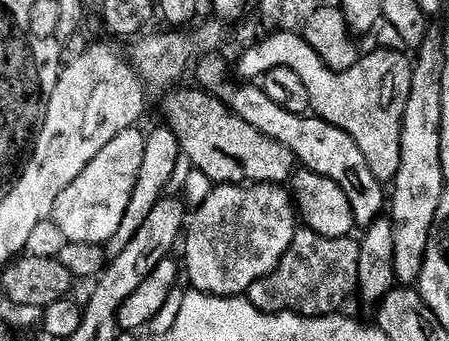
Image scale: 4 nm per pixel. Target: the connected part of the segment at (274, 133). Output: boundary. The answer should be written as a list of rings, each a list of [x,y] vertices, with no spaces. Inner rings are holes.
[[[205,55],[196,62],[196,84],[206,93],[213,94],[223,104],[229,106],[235,115],[239,115],[239,119],[243,119],[243,123],[251,123],[255,131],[263,131],[263,135],[287,147],[287,151],[291,151],[298,166],[304,167],[308,172],[318,173],[331,179],[331,183],[335,183],[335,187],[339,187],[339,191],[347,195],[347,203],[351,203],[354,226],[361,231],[370,229],[386,212],[387,189],[382,182],[375,179],[375,175],[371,175],[371,167],[367,167],[367,159],[363,159],[363,151],[359,151],[355,139],[351,139],[347,131],[327,123],[321,117],[280,109],[275,103],[271,103],[271,99],[267,99],[264,88],[260,84],[243,83],[236,90],[229,85],[230,66],[228,69],[224,59],[217,56],[221,55]]]

